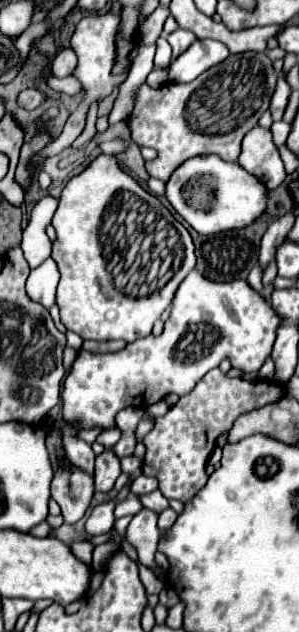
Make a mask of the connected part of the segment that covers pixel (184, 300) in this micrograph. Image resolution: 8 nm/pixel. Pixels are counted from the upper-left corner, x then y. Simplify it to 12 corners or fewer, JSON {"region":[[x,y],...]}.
{"region":[[192,270],[160,336],[78,352],[62,418],[116,428],[226,356],[260,370],[280,320]]}

